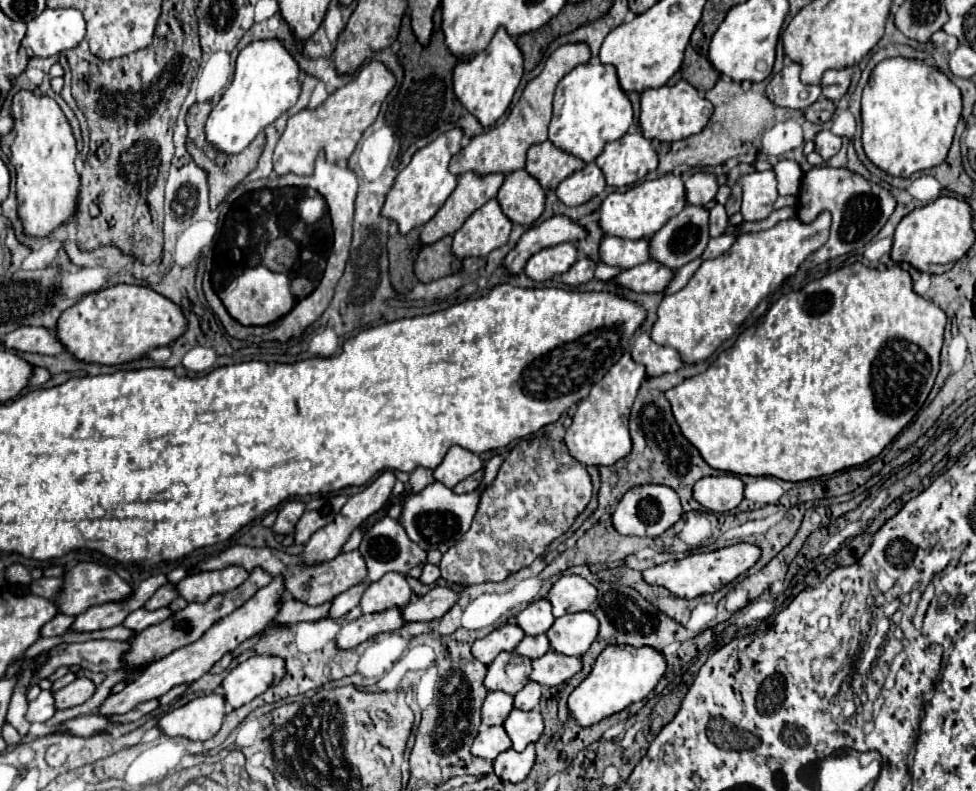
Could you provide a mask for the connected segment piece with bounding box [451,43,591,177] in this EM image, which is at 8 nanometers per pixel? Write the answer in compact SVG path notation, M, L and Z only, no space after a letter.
M569 43L559 47L555 53L551 53L551 57L545 63L545 69L541 71L539 77L535 77L525 91L521 93L521 99L517 101L517 105L511 109L511 113L507 115L507 119L499 125L495 125L493 129L489 129L487 133L471 139L451 161L453 165L453 173L461 175L461 173L475 173L477 177L485 177L489 173L501 173L501 175L509 175L513 171L519 171L525 167L525 155L527 149L547 141L547 125L551 121L551 101L553 101L553 93L557 83L565 77L565 73L569 73L571 69L575 69L577 65L583 65L589 61L589 47L585 43Z

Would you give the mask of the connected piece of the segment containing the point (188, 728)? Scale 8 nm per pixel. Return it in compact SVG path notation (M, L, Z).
M221 693L203 695L187 705L161 717L159 727L169 737L187 737L207 741L223 725L225 719L225 697Z

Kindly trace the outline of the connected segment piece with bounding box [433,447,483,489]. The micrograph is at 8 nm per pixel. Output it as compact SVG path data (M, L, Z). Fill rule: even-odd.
M451 447L447 451L443 463L433 471L433 475L439 483L453 489L459 481L473 475L481 467L483 467L483 461L479 459L479 455L475 455L463 447Z

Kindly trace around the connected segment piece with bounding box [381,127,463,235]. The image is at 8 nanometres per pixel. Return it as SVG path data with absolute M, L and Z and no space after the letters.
M457 127L451 129L449 133L439 135L427 147L419 149L413 155L411 163L395 177L395 183L385 197L381 215L395 221L399 233L405 235L411 229L423 227L437 213L437 209L445 203L445 199L453 193L453 189L457 185L457 177L449 173L447 165L449 165L451 157L461 149L461 139L463 139L463 131Z

